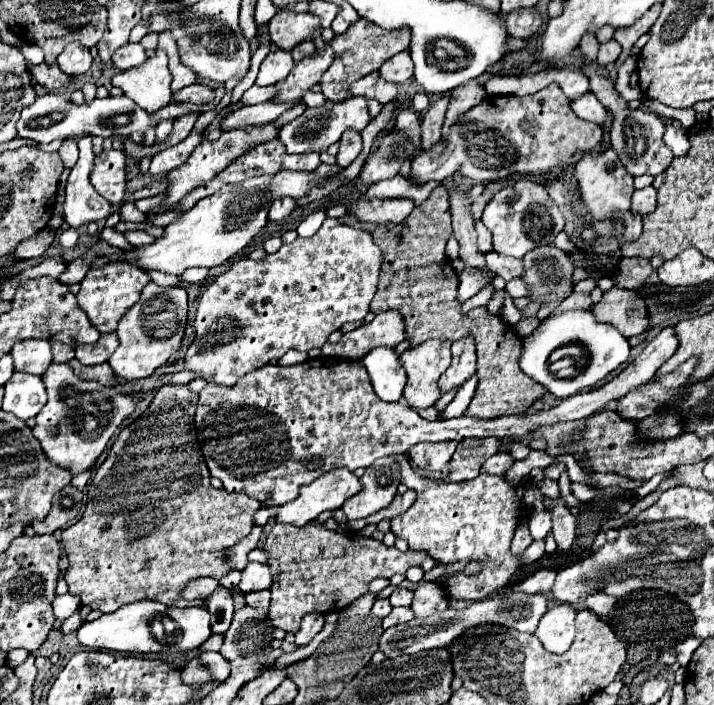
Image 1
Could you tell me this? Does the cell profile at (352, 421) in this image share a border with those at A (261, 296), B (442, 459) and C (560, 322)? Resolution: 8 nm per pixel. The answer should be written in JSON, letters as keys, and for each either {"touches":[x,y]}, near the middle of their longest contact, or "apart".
{"A":{"touches":[239,379]},"B":{"touches":[430,441]},"C":{"touches":[581,392]}}

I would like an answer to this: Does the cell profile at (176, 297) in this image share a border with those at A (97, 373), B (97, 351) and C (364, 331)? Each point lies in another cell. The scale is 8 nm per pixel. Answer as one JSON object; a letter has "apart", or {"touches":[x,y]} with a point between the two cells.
{"A":{"touches":[113,371]},"B":{"touches":[117,347]},"C":"apart"}

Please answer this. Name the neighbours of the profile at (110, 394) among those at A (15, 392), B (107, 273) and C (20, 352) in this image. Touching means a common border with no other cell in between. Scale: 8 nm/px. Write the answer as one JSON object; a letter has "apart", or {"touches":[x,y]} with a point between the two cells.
{"A":{"touches":[46,395]},"B":"apart","C":{"touches":[47,369]}}

